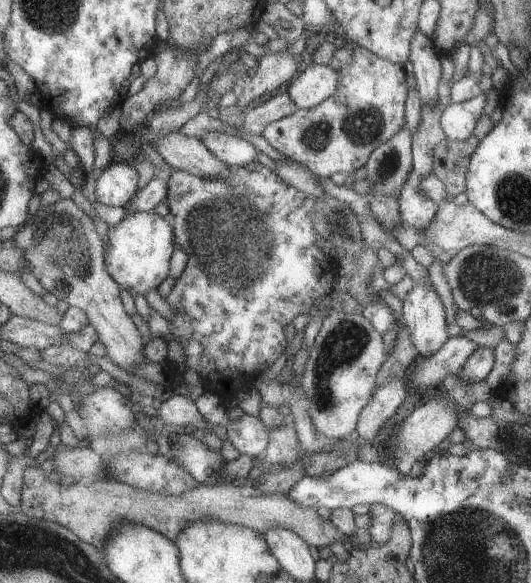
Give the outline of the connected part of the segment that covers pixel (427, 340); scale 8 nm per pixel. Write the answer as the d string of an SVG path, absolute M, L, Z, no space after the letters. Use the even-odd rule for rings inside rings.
M424 281L414 285L414 288L406 295L402 316L418 357L431 357L439 351L439 348L444 346L445 342L448 342L450 336L446 328L449 322L446 320L446 313L444 312L446 312L446 308L443 307L442 300L431 282L428 282L428 285Z

